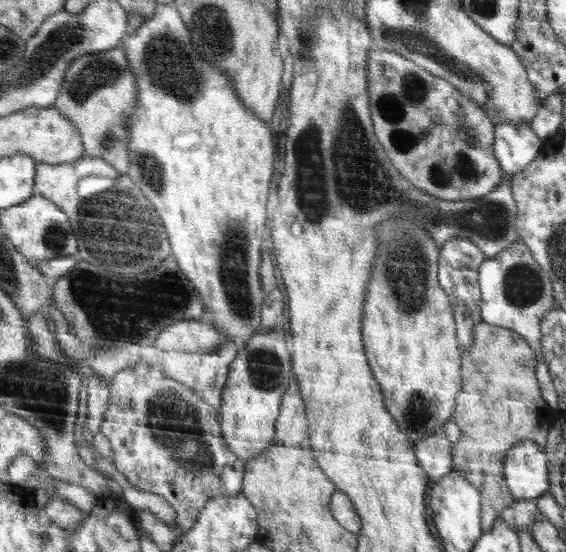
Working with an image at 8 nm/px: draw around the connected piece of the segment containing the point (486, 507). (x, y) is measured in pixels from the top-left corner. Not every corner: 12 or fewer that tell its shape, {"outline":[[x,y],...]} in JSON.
{"outline":[[480,321],[461,353],[453,470],[481,530],[514,501],[504,458],[543,444],[536,353]]}

